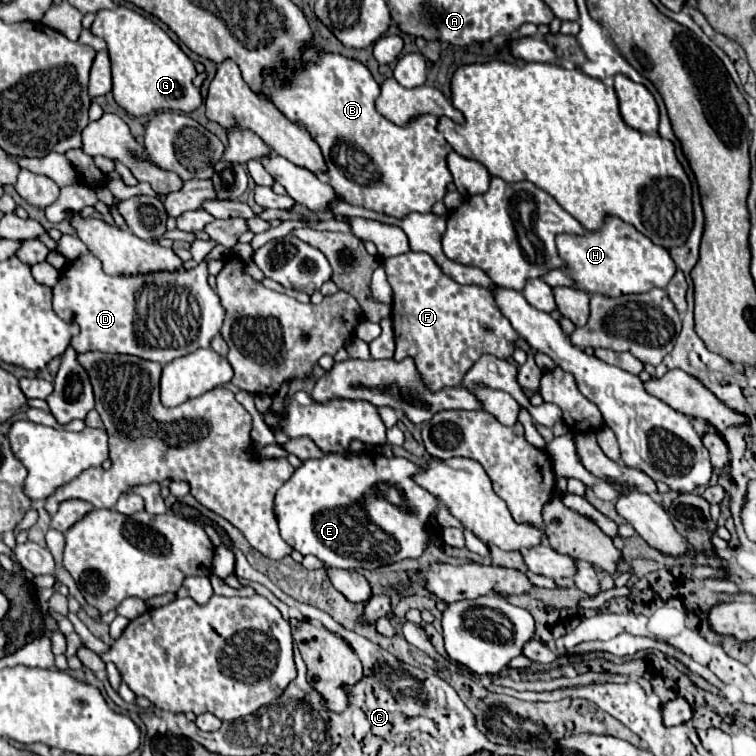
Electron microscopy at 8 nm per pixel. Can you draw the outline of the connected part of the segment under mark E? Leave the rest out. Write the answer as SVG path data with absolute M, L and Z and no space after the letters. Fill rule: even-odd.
M365 452L365 454L325 454L323 458L311 458L305 460L295 474L277 490L277 516L279 516L279 530L283 540L299 550L303 556L307 554L315 554L323 564L333 566L333 568L349 568L349 570L377 570L381 566L393 564L393 562L401 562L405 558L419 558L423 554L423 550L429 544L429 532L427 532L427 524L435 512L437 500L433 500L433 496L429 496L429 492L425 492L419 484L415 484L413 480L413 472L419 472L421 468L415 466L413 462L405 460L405 458L385 458L379 452Z

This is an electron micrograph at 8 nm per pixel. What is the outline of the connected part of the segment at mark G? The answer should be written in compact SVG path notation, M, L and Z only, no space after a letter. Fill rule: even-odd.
M115 6L113 10L97 12L91 32L107 42L113 68L113 96L131 116L161 110L193 112L201 104L201 94L191 82L197 76L195 64L153 20L127 6Z

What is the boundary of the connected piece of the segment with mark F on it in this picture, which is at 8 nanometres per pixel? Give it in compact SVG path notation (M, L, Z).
M405 252L393 258L383 260L383 268L387 272L389 284L393 288L393 330L395 330L395 360L403 360L405 356L413 356L417 370L421 372L425 384L435 392L447 386L461 386L463 376L469 368L479 360L481 354L493 354L497 358L511 358L517 332L509 324L509 320L499 312L491 292L483 286L475 284L457 284L451 276L447 276L437 262L425 252Z

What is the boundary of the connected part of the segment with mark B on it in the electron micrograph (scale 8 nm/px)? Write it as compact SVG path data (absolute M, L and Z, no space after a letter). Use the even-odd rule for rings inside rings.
M321 52L317 62L305 62L303 58L289 66L283 64L285 72L277 74L273 68L263 68L263 92L289 116L289 120L301 120L317 140L327 170L319 174L323 182L329 182L337 194L339 200L363 206L369 210L385 212L391 216L405 216L409 212L429 212L431 206L439 200L443 200L447 192L447 184L453 180L451 172L447 168L447 154L453 150L449 142L437 132L437 118L431 114L421 114L411 118L405 126L397 126L385 116L381 116L375 110L375 98L377 98L377 82L359 60L333 54L333 52ZM337 140L343 142L343 150L339 150L339 158L333 160L331 150L337 144Z

